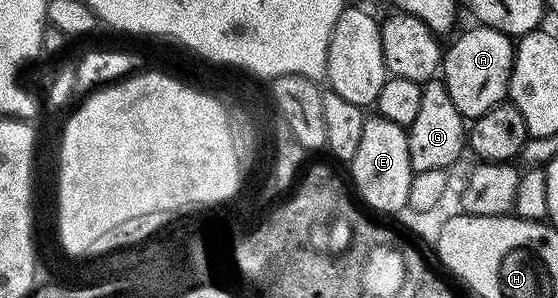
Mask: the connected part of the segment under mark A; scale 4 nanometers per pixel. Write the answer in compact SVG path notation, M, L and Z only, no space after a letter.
M474 24L471 27L471 30L464 31L451 46L445 47L440 71L441 81L445 82L448 88L448 96L452 96L452 104L456 104L462 117L467 120L479 118L481 114L488 112L493 106L501 104L509 95L515 47L510 35L496 32L496 28L488 28L481 24Z

